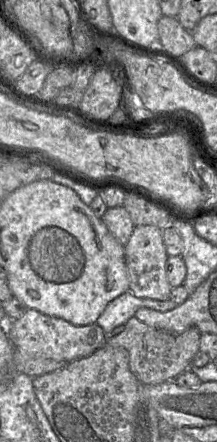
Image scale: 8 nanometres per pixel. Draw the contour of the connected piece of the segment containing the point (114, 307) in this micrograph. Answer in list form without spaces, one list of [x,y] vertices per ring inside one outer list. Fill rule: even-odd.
[[[127,291],[106,306],[96,323],[108,335],[115,327],[125,325],[130,318],[135,316],[136,311],[142,307],[167,312],[175,309],[177,305],[170,299],[159,301],[149,298],[137,298],[130,291]]]

